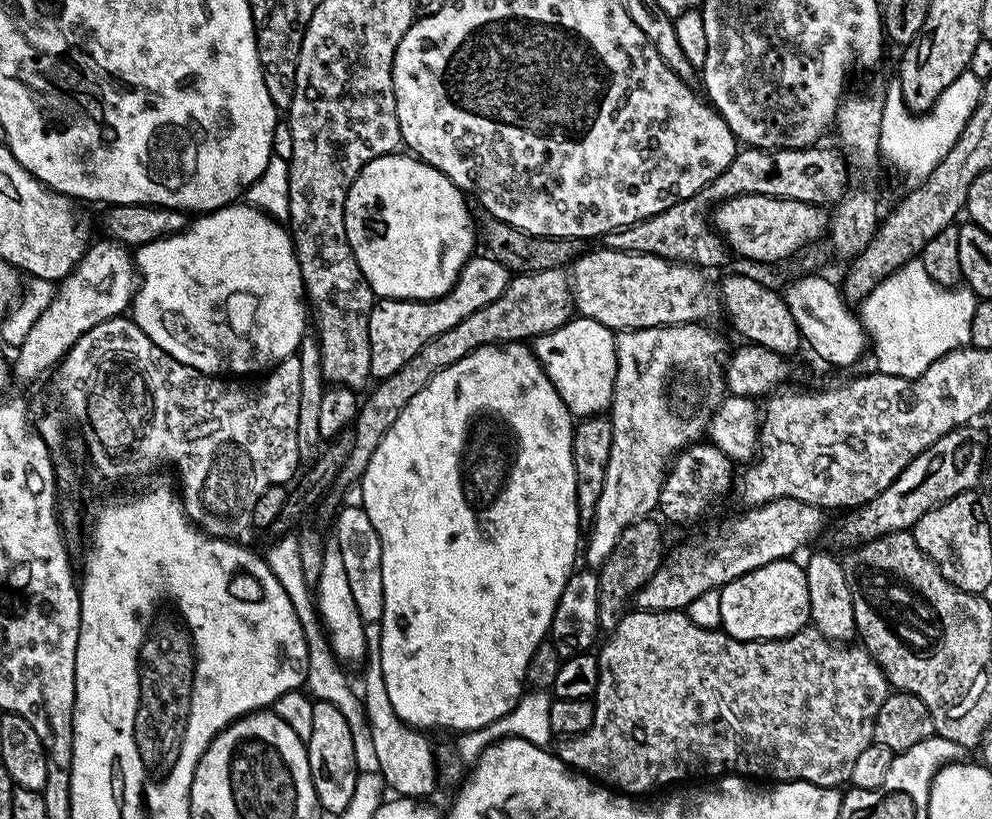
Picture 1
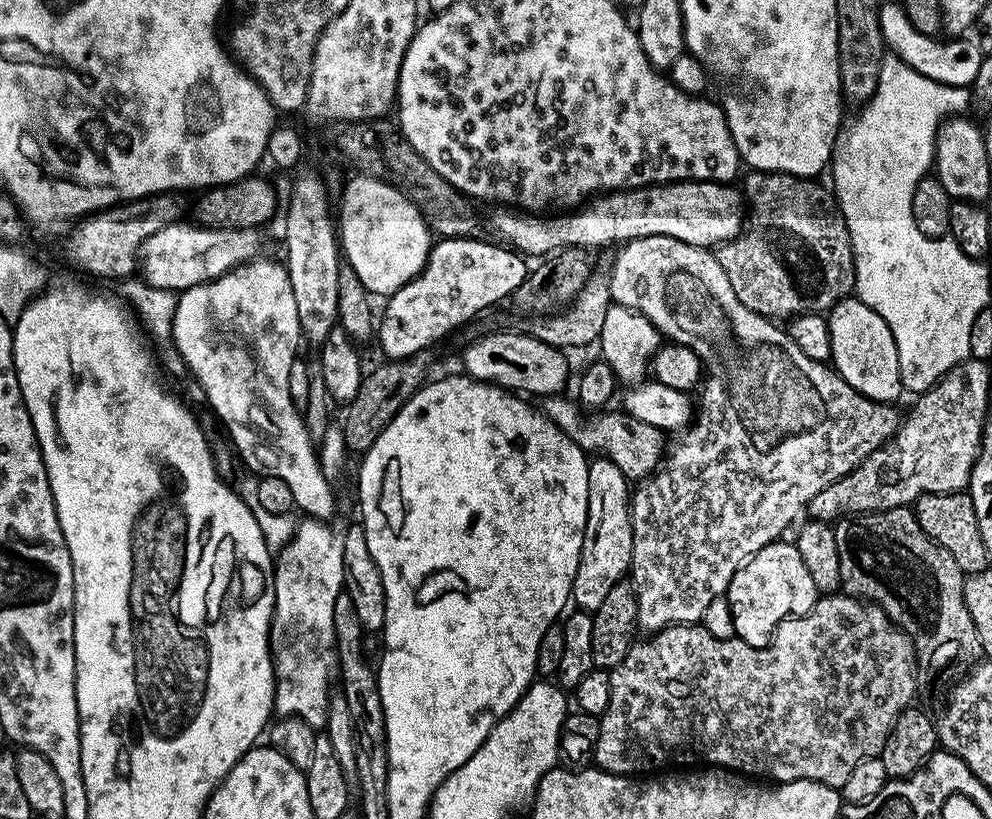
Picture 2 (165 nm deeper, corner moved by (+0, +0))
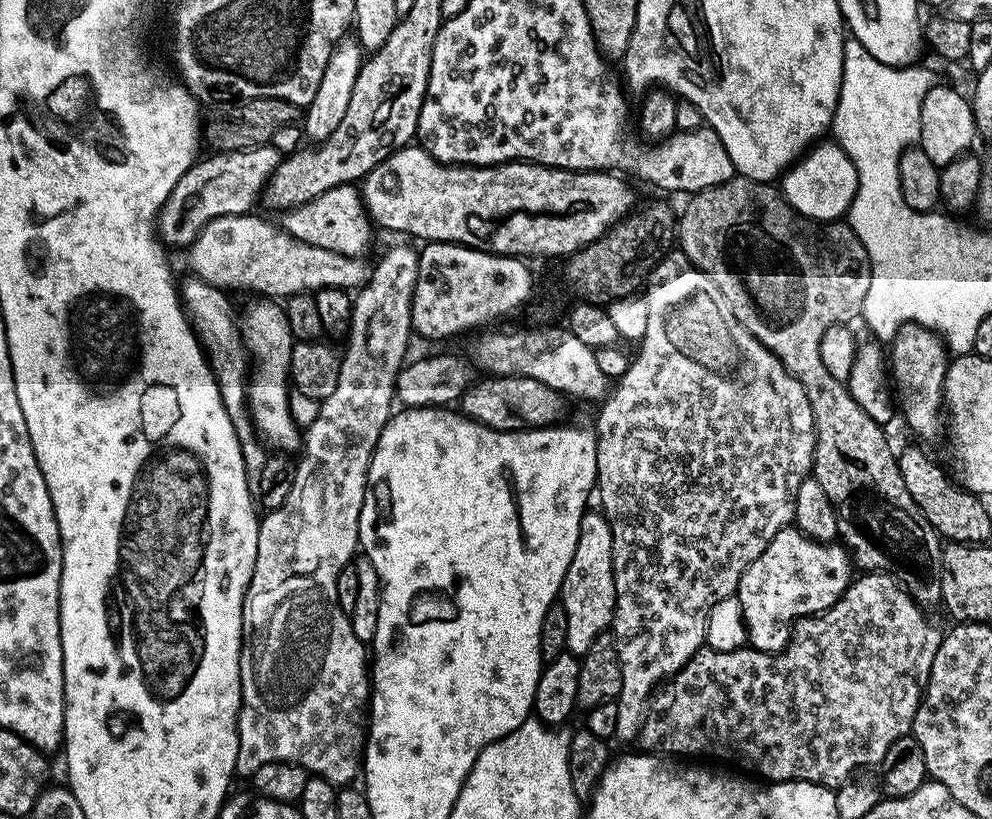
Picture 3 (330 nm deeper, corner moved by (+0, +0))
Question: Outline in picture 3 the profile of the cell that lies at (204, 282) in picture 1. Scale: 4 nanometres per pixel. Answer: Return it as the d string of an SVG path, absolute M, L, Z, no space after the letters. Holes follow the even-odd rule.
M260 298L257 301L238 320L244 347L254 361L246 384L246 412L259 439L269 449L280 454L292 454L302 444L302 432L292 417L290 399L290 354L294 343L292 331L283 307L275 299Z

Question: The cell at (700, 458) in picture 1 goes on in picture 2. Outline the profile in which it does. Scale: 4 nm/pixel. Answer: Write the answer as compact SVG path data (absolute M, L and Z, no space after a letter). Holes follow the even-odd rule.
M553 394L543 397L542 411L558 430L562 430L585 454L599 454L614 462L618 470L629 482L639 482L648 479L660 467L666 455L666 433L663 428L655 428L638 418L628 415L623 410L608 412L609 410L596 410L588 417L580 416L582 408L575 399L564 394Z

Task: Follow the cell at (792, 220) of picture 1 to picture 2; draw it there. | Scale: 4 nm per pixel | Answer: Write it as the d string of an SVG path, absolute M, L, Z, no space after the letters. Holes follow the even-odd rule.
M677 180L674 184L629 188L623 192L601 194L567 214L552 214L556 216L549 220L500 206L486 224L492 227L497 236L493 237L501 245L528 258L544 258L563 249L591 250L603 244L623 246L630 240L651 236L678 238L678 242L712 250L732 240L746 223L746 204L741 189L732 187L736 186L715 180Z

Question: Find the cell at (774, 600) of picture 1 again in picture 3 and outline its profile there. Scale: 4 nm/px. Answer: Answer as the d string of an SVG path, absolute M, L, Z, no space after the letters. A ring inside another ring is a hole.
M795 526L784 528L768 543L766 550L742 574L738 599L744 615L744 627L748 632L748 644L759 652L781 652L792 639L792 630L801 616L814 616L825 612L830 605L845 595L852 580L854 565L847 548L839 542L811 540Z

